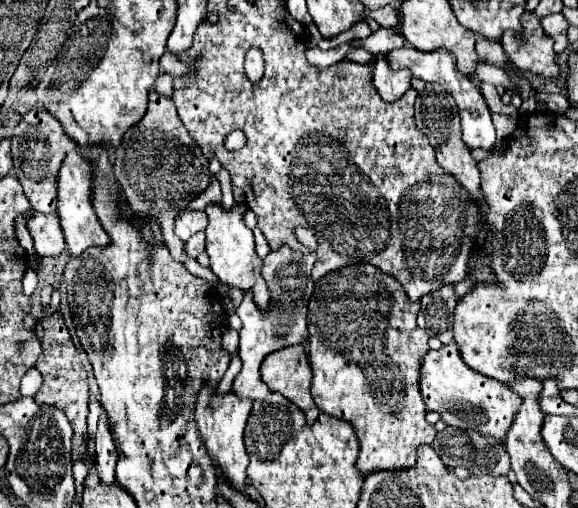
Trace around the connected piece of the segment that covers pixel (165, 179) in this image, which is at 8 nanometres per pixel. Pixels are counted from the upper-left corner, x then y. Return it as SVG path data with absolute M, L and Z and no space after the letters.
M154 89L150 91L146 115L136 123L136 127L132 125L124 133L122 143L114 149L114 175L122 185L130 207L140 213L150 213L160 223L164 241L168 241L172 255L176 255L176 259L188 265L194 273L194 269L198 269L198 261L184 255L184 243L176 239L172 223L182 209L182 201L188 203L206 189L210 169L200 145L188 135L184 123L180 123L170 97L158 95Z

